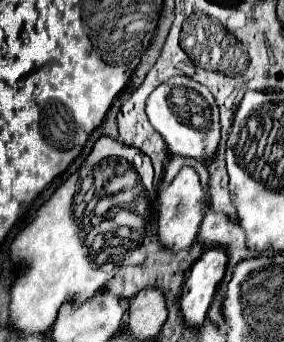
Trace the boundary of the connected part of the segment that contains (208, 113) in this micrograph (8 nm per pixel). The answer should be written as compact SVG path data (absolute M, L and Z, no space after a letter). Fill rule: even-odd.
M175 75L169 81L161 83L147 99L147 117L151 125L155 127L155 131L159 131L161 137L165 139L169 153L203 159L203 161L209 161L209 157L215 155L219 139L221 139L219 109L209 89L193 81L191 77Z

